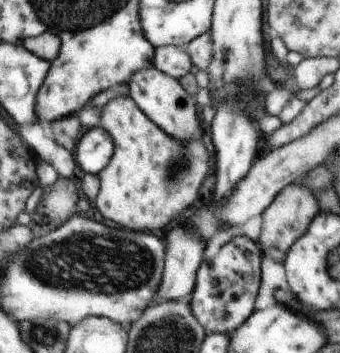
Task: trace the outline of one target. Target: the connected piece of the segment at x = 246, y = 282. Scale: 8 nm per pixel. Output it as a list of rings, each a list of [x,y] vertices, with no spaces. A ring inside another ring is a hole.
[[[239,236],[222,246],[217,256],[201,262],[196,276],[197,284],[189,302],[193,316],[207,334],[230,334],[251,316],[261,282],[262,257],[258,242],[247,236]]]

